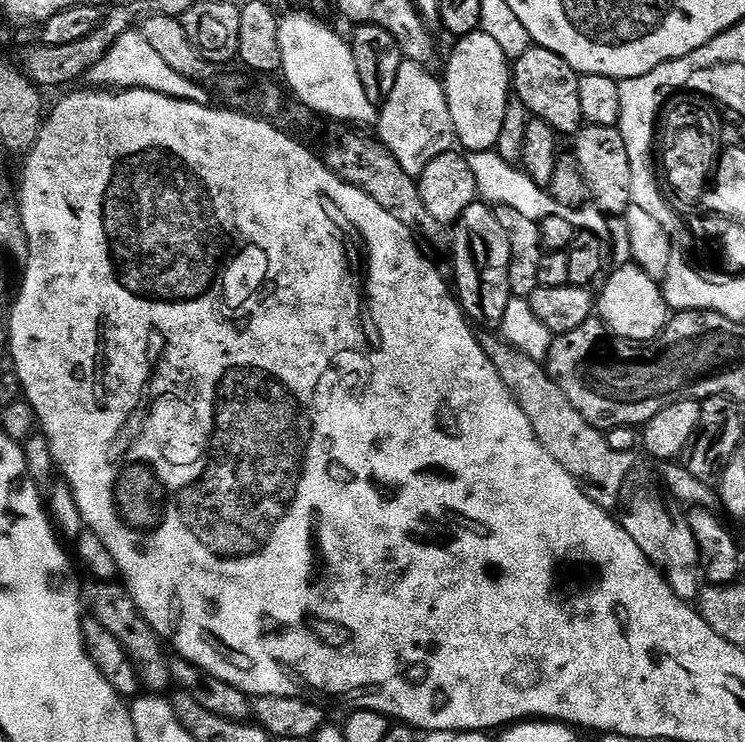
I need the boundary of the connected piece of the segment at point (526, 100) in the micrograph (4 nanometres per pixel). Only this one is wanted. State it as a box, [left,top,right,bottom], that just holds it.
[512,46,586,137]

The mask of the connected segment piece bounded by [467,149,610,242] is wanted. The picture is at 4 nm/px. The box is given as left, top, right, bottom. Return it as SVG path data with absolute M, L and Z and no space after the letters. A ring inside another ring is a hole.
M495 149L472 152L467 157L470 170L474 173L476 193L483 203L518 210L518 214L536 223L545 222L550 217L560 218L574 226L573 229L594 233L605 242L609 241L608 216L595 205L587 204L581 209L562 206L547 189L538 187L523 169L502 159Z

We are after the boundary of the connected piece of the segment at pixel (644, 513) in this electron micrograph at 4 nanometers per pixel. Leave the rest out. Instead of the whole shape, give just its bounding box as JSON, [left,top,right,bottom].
[619,488,706,601]

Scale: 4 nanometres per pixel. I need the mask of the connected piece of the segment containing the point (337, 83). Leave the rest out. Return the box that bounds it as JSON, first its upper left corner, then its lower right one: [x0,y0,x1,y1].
[278,10,378,126]

